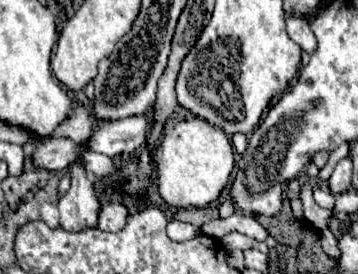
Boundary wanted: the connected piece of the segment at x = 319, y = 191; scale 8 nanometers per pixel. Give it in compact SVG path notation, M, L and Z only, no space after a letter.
M315 188L313 190L313 198L315 198L315 202L321 206L321 208L333 208L333 204L335 204L335 196L329 192L329 190L325 190L325 188Z

